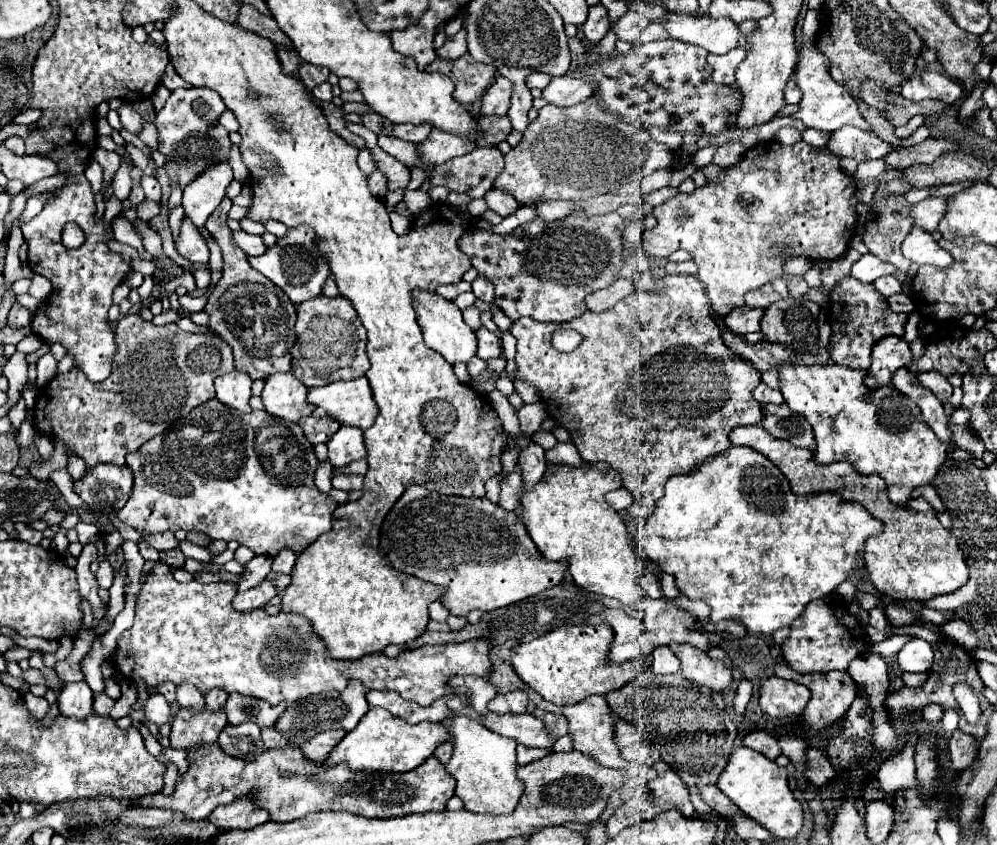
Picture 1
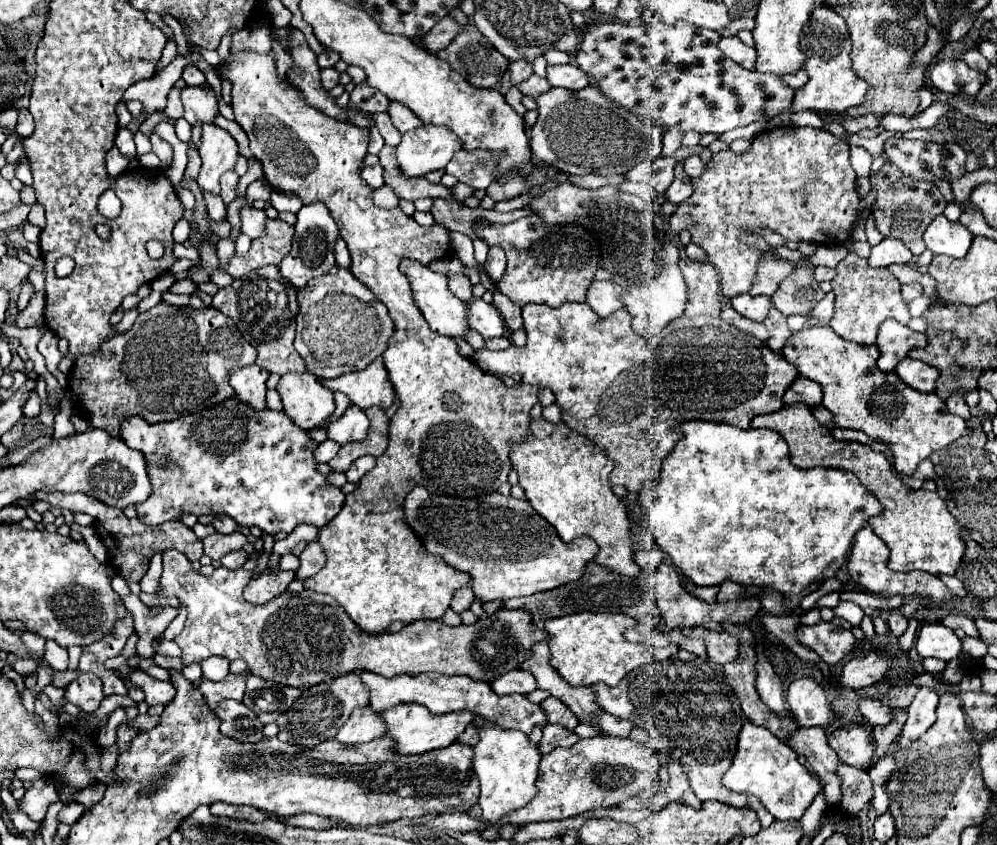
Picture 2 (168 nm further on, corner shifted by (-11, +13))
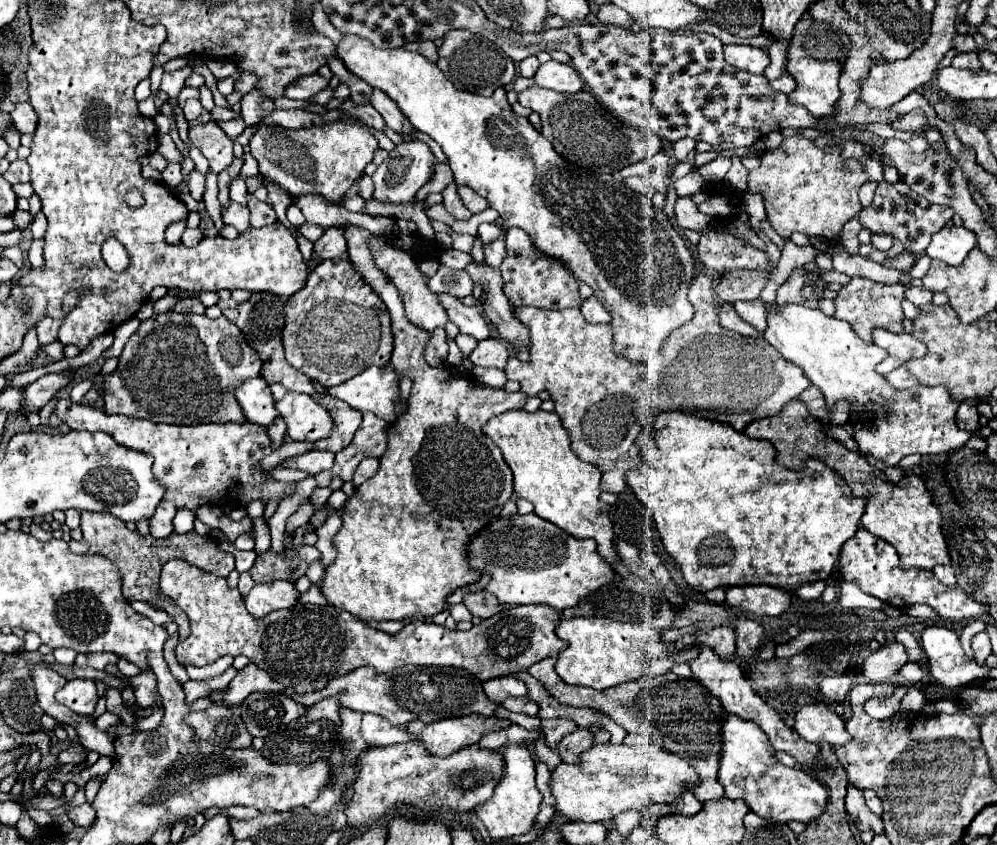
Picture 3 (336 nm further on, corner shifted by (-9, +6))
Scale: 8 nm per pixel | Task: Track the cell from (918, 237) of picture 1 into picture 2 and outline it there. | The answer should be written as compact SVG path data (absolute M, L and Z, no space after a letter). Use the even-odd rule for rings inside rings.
M939 215L927 227L923 239L927 249L931 249L935 255L949 255L959 259L967 255L973 235L965 225L951 223L945 215Z

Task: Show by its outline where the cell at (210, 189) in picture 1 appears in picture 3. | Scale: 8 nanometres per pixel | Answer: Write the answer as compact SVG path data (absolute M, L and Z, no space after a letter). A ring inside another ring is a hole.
M213 120L189 128L189 138L209 160L213 174L219 174L233 162L233 142Z

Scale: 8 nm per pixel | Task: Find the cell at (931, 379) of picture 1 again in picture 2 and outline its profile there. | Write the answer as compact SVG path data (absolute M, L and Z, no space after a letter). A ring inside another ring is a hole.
M953 393L949 399L946 400L947 409L949 412L960 416L964 420L971 417L970 408L964 400L964 396L961 393Z

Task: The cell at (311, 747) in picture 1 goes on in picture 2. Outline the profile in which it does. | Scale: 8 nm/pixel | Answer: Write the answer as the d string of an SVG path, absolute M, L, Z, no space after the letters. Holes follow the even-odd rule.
M371 707L355 709L349 717L349 721L339 729L337 741L345 745L357 745L367 743L377 737L385 735L385 721L379 713L375 713Z

